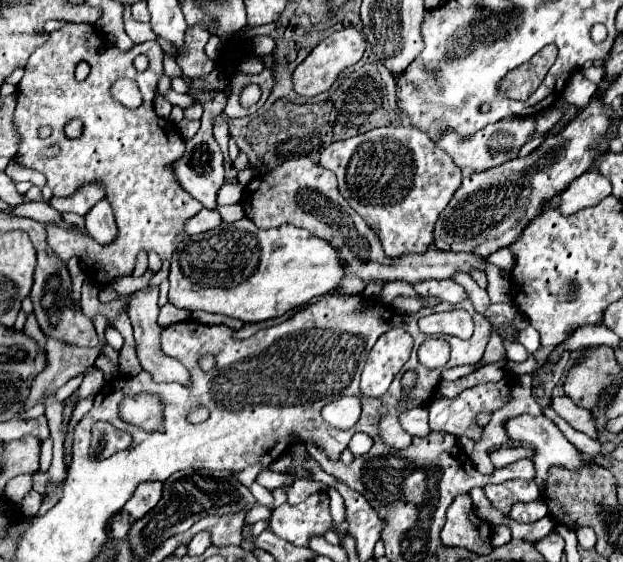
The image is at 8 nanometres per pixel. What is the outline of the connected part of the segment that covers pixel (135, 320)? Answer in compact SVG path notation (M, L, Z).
M143 289L133 293L127 303L129 303L129 319L131 325L135 329L135 341L137 341L137 355L139 355L139 363L143 367L143 371L147 371L155 383L189 383L189 371L177 361L171 359L169 355L163 355L161 351L161 343L159 343L159 335L163 331L163 327L157 323L159 317L159 305L157 305L157 293L159 289Z

